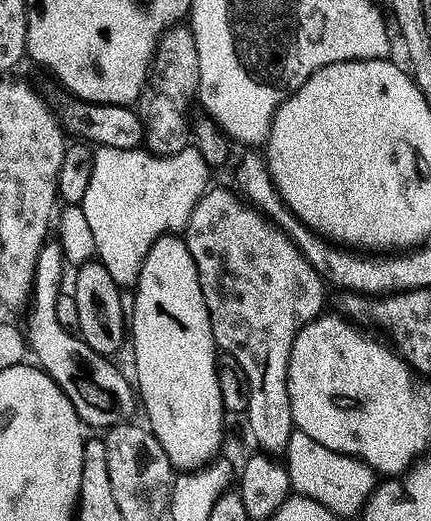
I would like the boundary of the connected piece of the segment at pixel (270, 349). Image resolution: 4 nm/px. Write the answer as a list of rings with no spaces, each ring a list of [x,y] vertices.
[[[216,187],[213,191],[205,190],[190,213],[182,238],[190,249],[190,257],[196,262],[216,346],[223,354],[234,357],[234,361],[242,365],[242,373],[246,373],[248,431],[261,452],[279,456],[288,447],[294,430],[288,396],[290,349],[298,332],[325,310],[326,284],[291,239],[232,189],[227,191],[224,187]]]

